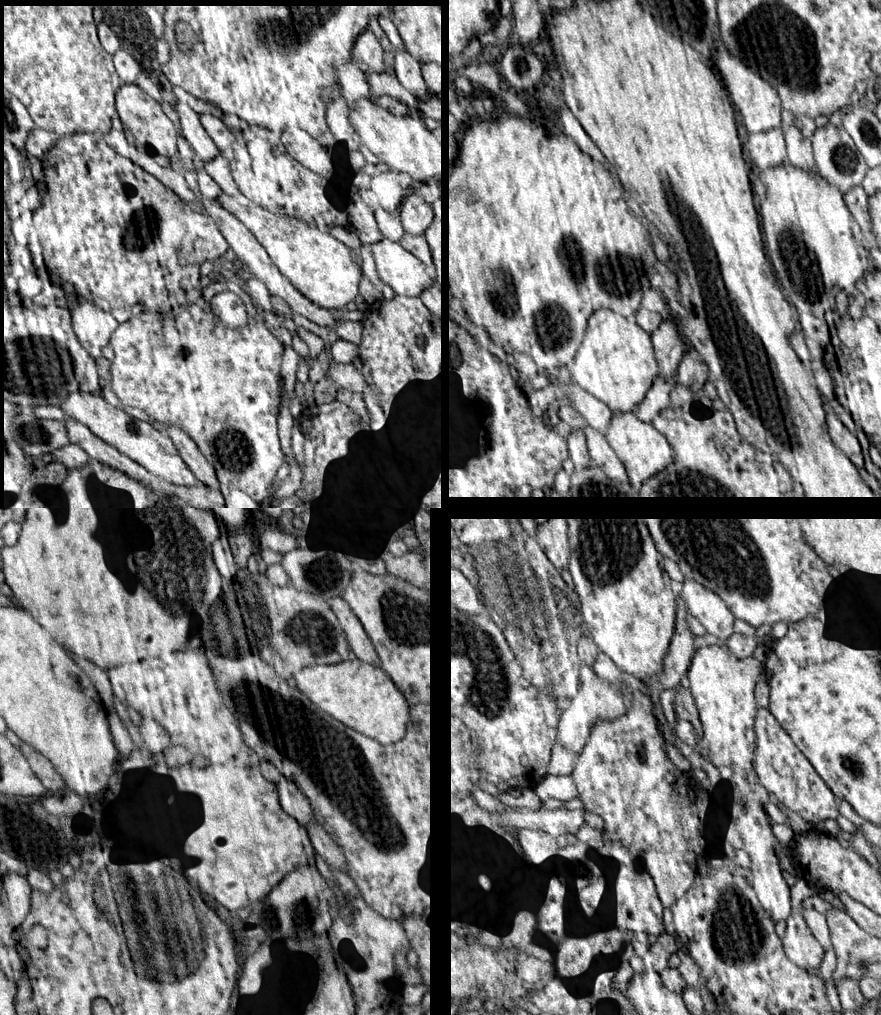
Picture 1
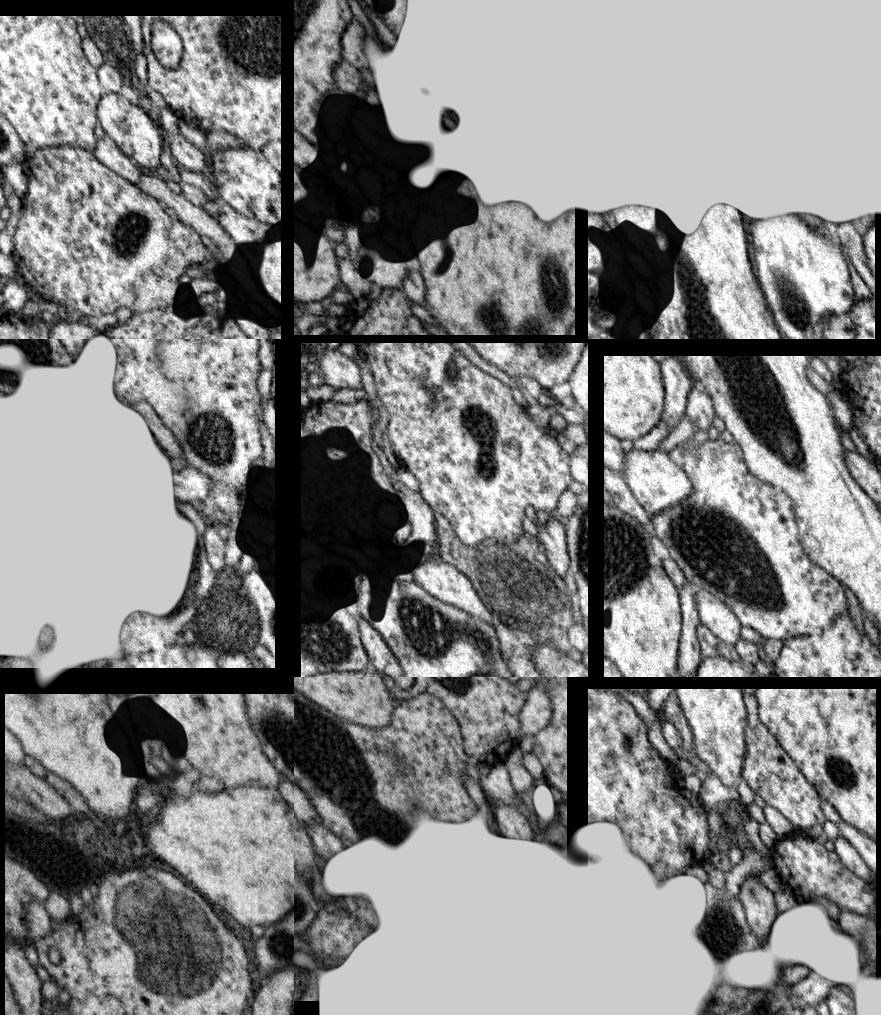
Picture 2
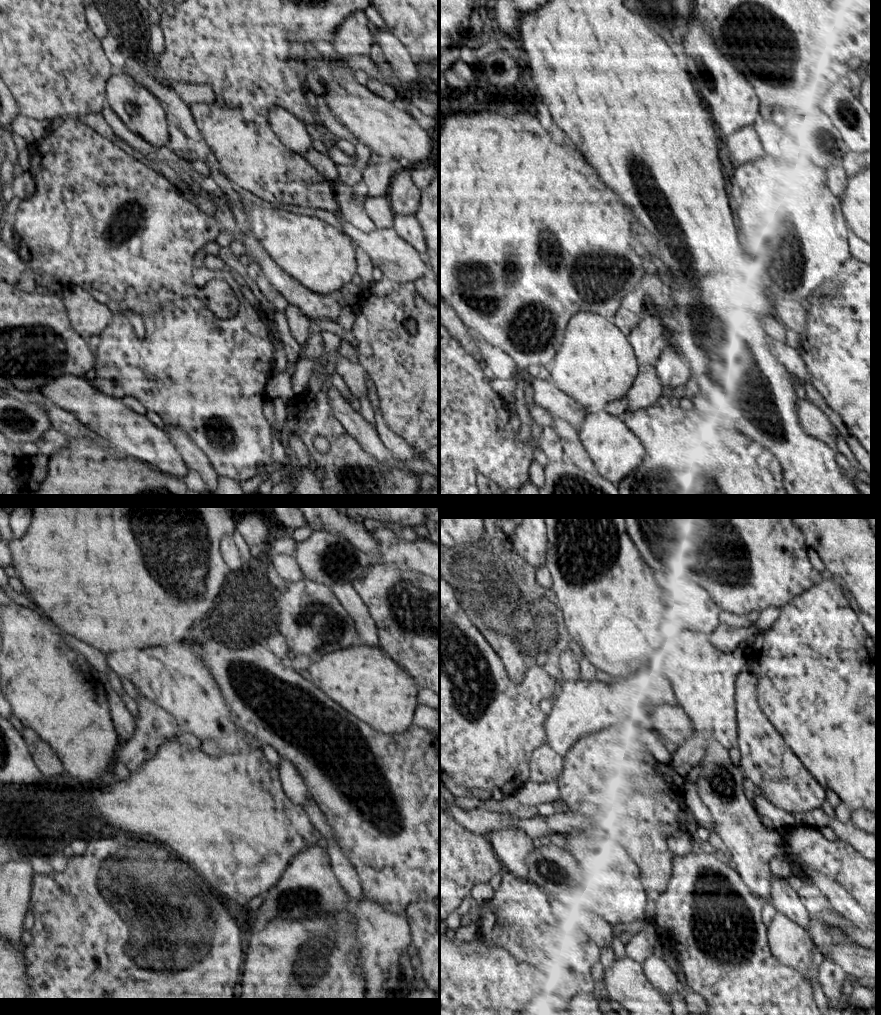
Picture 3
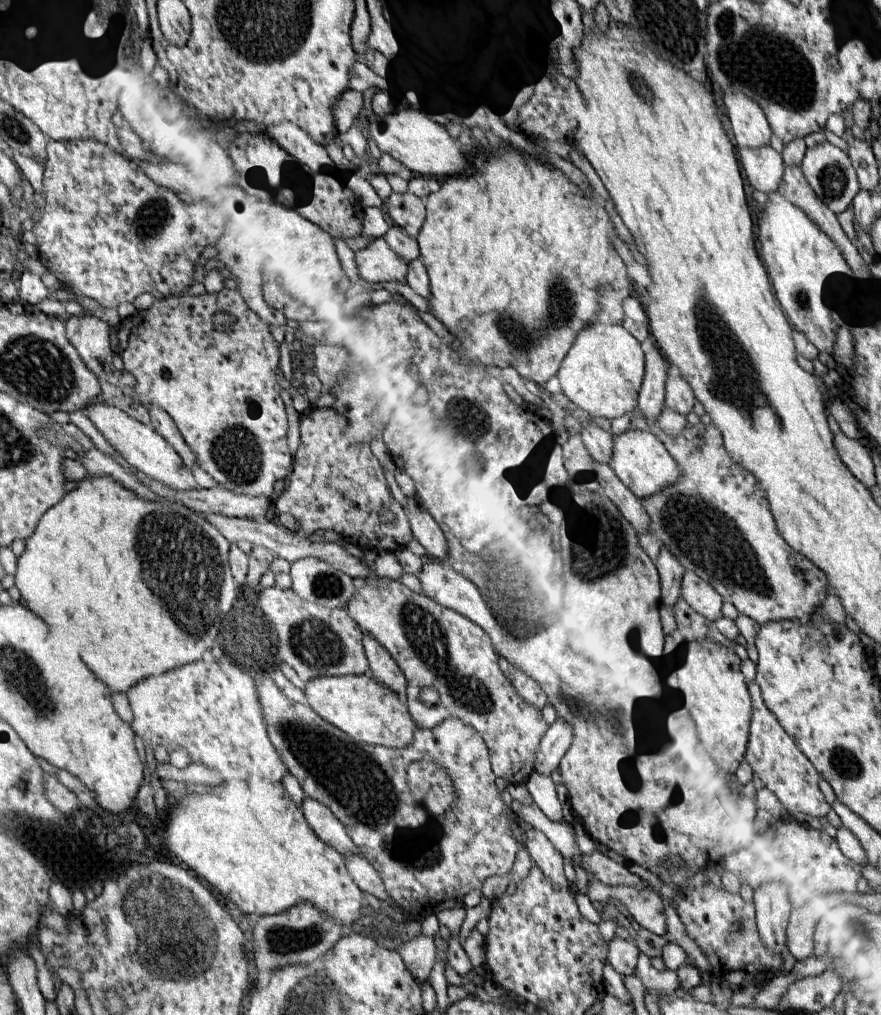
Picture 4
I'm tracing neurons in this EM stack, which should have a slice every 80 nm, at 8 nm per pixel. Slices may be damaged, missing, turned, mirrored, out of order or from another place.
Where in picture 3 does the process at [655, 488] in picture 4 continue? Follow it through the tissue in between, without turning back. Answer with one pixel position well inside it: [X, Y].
[617, 452]

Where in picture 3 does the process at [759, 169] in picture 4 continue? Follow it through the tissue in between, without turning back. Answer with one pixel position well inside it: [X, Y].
[745, 146]

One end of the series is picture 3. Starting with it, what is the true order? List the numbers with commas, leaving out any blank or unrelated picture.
3, 1, 2, 4

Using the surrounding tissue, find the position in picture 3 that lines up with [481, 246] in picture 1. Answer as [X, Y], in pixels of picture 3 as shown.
[460, 250]

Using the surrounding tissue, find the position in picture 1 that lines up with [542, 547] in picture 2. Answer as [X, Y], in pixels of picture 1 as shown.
[546, 554]

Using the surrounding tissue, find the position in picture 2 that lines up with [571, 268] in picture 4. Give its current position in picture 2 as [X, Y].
[563, 271]

